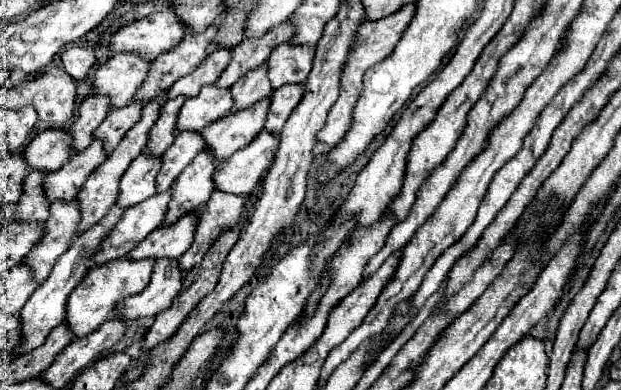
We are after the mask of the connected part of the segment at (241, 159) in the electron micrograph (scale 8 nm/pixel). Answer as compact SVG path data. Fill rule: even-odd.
M260 132L252 144L234 152L228 160L224 160L214 172L214 188L228 194L248 196L262 172L266 172L274 160L280 140L270 136L270 132Z

